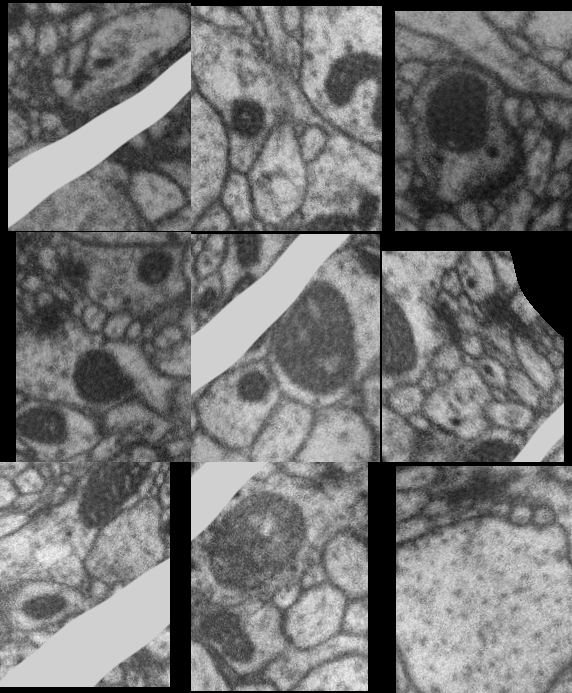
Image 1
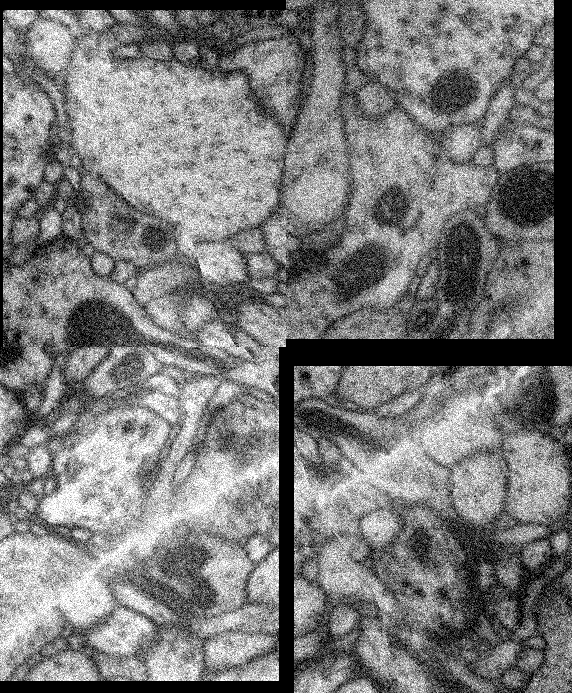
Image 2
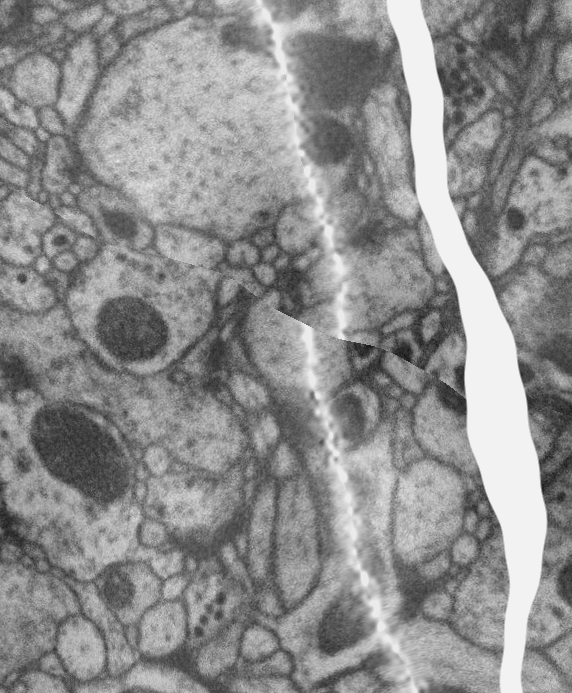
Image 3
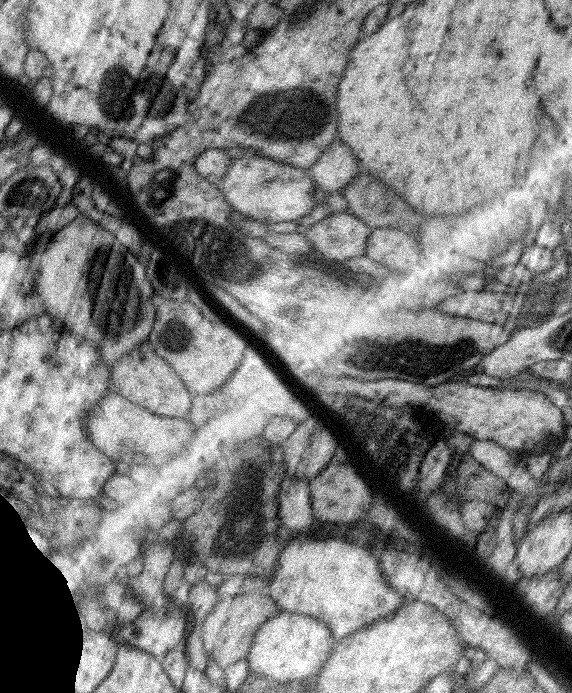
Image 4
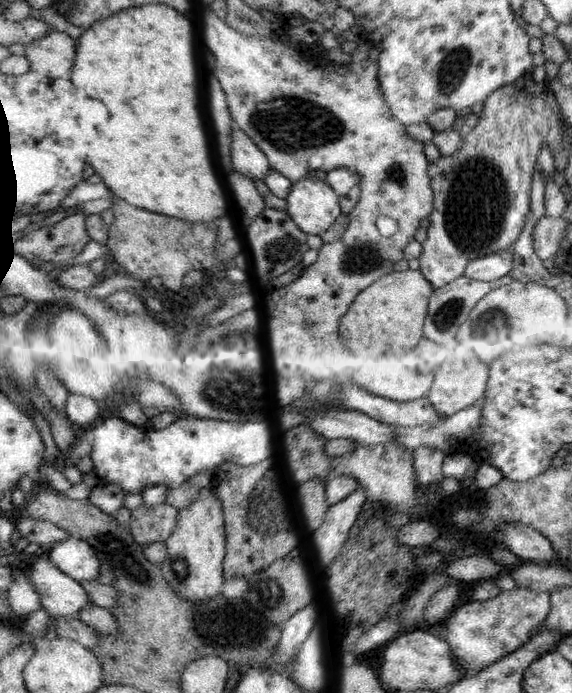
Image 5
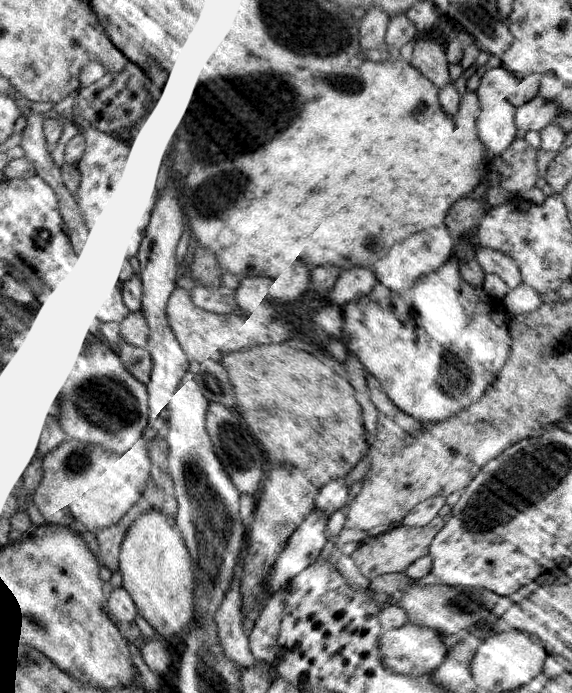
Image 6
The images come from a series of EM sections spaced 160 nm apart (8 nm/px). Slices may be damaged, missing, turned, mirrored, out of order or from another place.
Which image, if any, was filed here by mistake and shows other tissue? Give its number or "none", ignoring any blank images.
none

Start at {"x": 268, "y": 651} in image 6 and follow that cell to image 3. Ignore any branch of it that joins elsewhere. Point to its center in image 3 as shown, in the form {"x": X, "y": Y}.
{"x": 260, "y": 524}

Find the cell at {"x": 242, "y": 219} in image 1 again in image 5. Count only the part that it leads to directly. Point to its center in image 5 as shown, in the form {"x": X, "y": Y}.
{"x": 248, "y": 161}

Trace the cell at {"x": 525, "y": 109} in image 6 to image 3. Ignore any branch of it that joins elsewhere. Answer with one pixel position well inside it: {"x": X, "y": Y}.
{"x": 2, "y": 102}

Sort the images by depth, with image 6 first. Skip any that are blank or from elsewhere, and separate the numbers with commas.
6, 3, 2, 1, 4, 5

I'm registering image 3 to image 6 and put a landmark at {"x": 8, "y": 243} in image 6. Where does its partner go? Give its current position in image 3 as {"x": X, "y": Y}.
{"x": 552, "y": 226}

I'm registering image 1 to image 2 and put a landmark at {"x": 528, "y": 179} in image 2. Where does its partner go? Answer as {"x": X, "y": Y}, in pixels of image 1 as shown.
{"x": 492, "y": 444}

